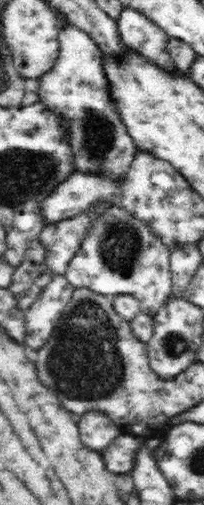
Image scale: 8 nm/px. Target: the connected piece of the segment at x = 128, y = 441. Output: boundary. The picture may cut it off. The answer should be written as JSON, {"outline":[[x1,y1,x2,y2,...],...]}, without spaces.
{"outline":[[121,433,117,436,111,447,103,451,103,461,107,463,107,469,113,473,131,473,135,467,138,453,144,447,143,436]]}

